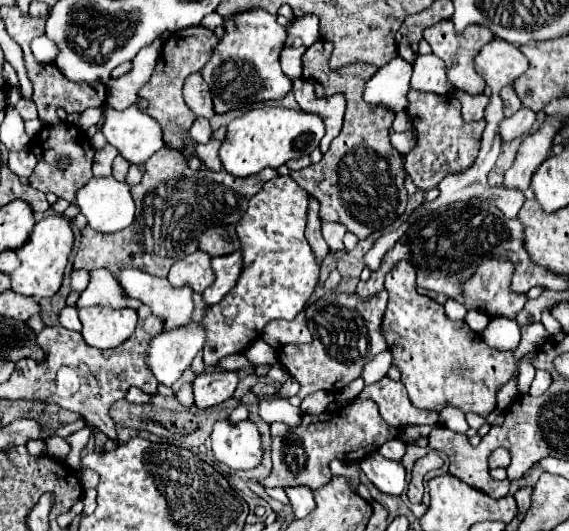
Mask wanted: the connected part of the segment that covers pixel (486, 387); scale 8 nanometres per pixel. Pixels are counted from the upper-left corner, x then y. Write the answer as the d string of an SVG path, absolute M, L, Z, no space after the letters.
M400 261L388 271L384 289L390 299L380 325L382 335L392 353L392 365L400 369L402 383L414 407L440 413L446 405L452 405L464 413L472 411L482 417L492 413L496 409L496 391L518 371L512 351L488 347L464 321L448 319L442 305L418 295L416 269L408 261Z

